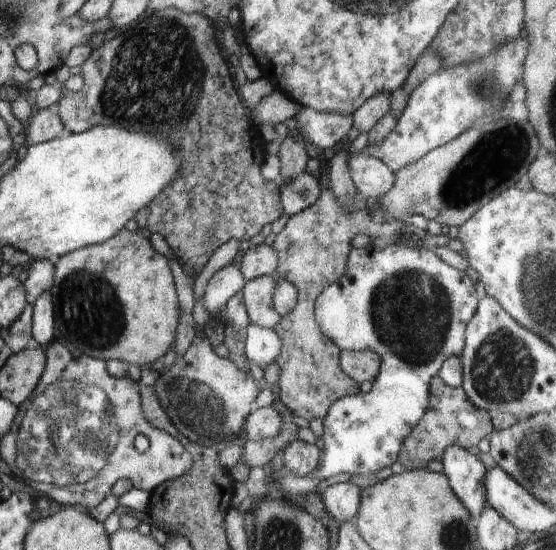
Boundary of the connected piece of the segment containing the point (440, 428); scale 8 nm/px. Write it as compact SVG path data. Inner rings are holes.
M437 374L431 379L429 392L429 406L426 406L425 414L421 417L421 420L419 420L419 424L417 424L409 433L409 436L403 440L401 450L396 460L401 466L405 466L406 470L426 469L427 464L429 464L431 460L442 460L445 449L448 446L456 444L469 450L472 446L477 446L482 438L488 439L491 433L495 432L492 424L492 414L473 405L462 387L451 388L451 386L445 384Z

